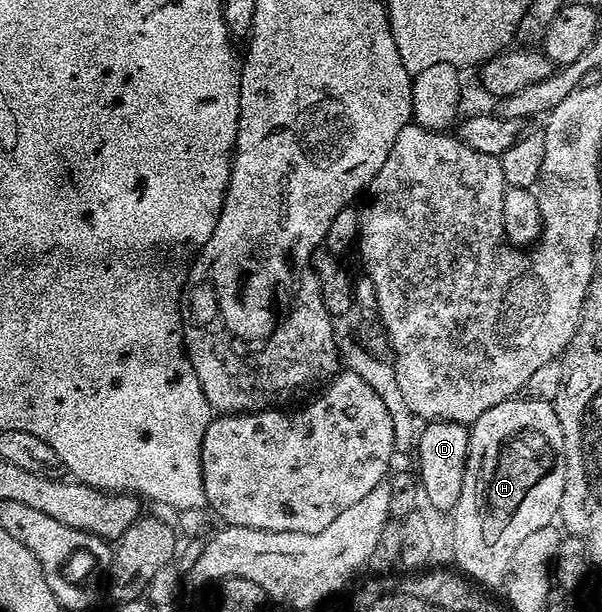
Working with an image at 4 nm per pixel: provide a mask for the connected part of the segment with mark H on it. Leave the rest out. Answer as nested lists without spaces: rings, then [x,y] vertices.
[[[514,397],[504,399],[499,405],[487,409],[483,417],[479,417],[469,427],[469,452],[467,453],[467,465],[463,473],[463,489],[459,493],[459,501],[454,505],[451,512],[453,518],[453,555],[457,558],[457,563],[462,572],[474,584],[482,585],[486,583],[489,587],[500,588],[505,581],[507,565],[511,565],[511,557],[515,553],[515,548],[520,545],[530,533],[535,533],[538,529],[550,526],[558,518],[561,502],[563,501],[563,485],[565,484],[565,438],[563,437],[563,425],[559,425],[557,408],[550,400],[534,399],[532,397]]]

